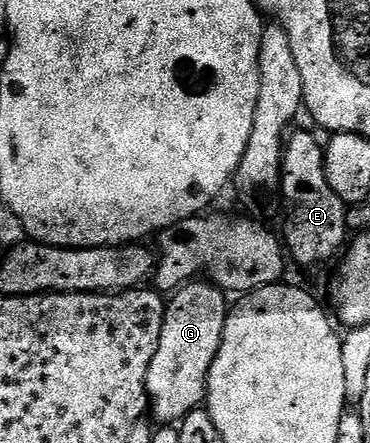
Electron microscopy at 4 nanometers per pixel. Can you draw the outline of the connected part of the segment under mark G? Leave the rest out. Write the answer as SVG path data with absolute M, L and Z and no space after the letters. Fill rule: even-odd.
M195 280L173 291L166 308L164 328L160 332L160 348L156 356L152 356L146 377L150 410L155 423L181 423L205 403L210 369L224 340L228 313L226 301L227 295L209 280Z

